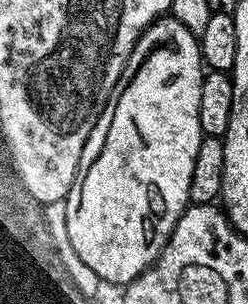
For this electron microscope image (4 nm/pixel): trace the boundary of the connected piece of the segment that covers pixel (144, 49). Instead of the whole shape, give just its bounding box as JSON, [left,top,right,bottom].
[65,17,205,284]

